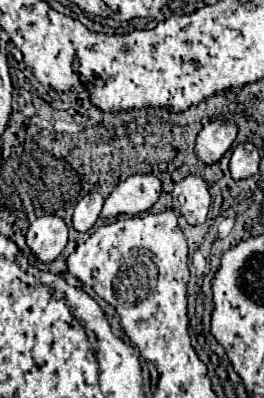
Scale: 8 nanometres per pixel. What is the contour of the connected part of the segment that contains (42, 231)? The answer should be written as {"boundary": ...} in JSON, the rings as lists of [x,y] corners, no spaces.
{"boundary":[[[43,216],[29,224],[25,242],[41,262],[53,262],[67,246],[67,226],[59,216]]]}

